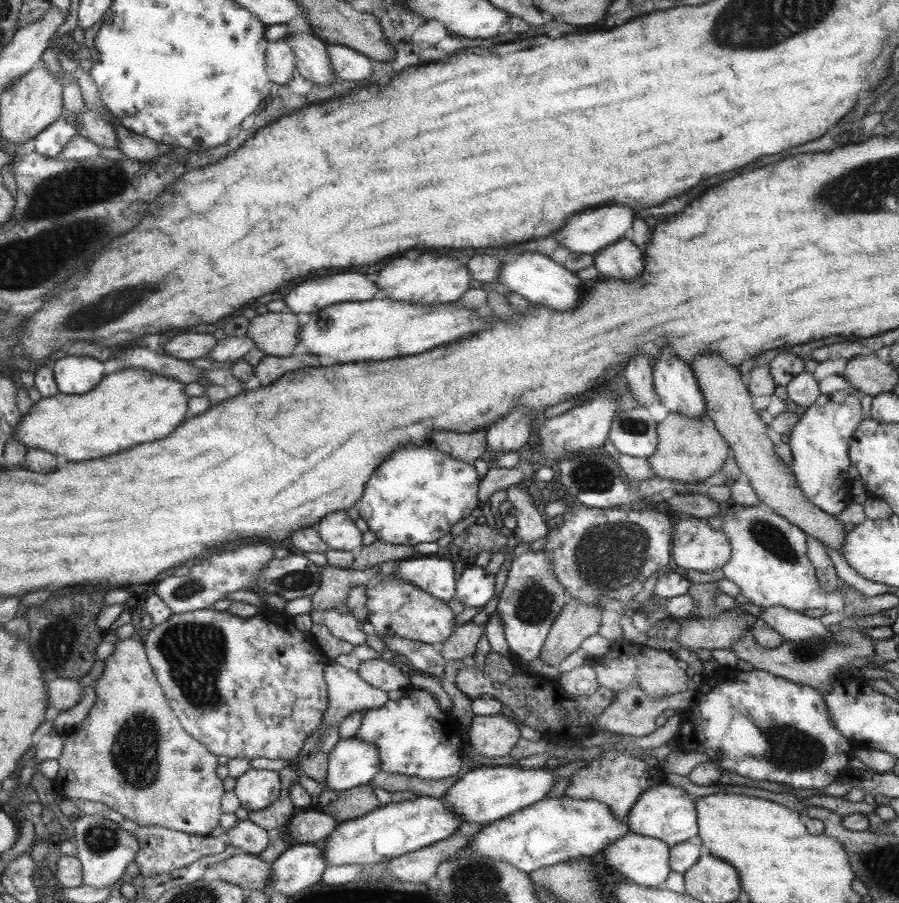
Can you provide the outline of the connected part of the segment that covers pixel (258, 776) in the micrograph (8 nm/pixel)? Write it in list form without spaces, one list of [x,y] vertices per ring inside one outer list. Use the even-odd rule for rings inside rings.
[[[250,766],[235,779],[232,791],[239,800],[239,806],[248,811],[261,811],[279,796],[278,773]]]

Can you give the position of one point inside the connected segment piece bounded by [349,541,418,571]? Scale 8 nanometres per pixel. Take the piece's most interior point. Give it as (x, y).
(376, 553)

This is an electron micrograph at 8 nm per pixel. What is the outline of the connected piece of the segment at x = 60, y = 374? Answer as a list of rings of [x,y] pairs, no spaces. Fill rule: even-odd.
[[[69,356],[54,365],[59,391],[67,395],[82,395],[91,392],[106,377],[105,364],[95,358]]]

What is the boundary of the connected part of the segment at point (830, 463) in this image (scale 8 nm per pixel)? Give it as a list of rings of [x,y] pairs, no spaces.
[[[847,391],[820,394],[804,411],[788,434],[788,445],[792,455],[789,468],[793,470],[794,479],[802,489],[803,496],[806,496],[811,504],[827,514],[839,514],[852,502],[851,494],[847,492],[847,486],[852,484],[852,480],[847,478],[845,472],[849,468],[850,460],[847,458],[849,438],[863,420],[860,400]]]

